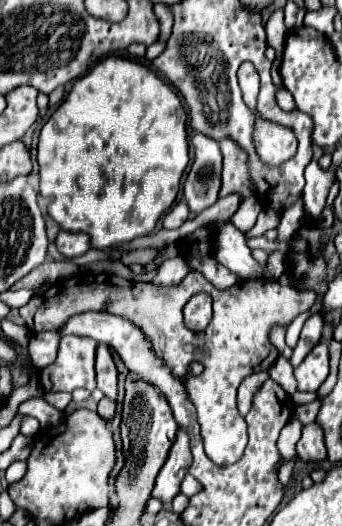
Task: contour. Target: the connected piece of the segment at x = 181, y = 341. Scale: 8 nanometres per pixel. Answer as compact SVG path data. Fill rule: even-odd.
M195 270L173 286L129 280L121 280L119 286L117 276L97 274L85 282L77 280L77 276L55 282L47 292L35 294L25 306L21 306L19 314L31 332L35 332L35 328L37 332L57 330L71 316L89 310L117 314L129 318L129 322L137 324L145 332L153 344L153 354L161 356L161 360L173 368L175 376L185 376L191 362L201 362L205 372L199 376L185 376L185 390L189 392L189 400L197 410L207 456L219 466L229 466L243 456L247 446L247 424L237 412L235 404L239 384L245 376L259 370L269 370L275 364L279 350L269 340L271 328L293 322L297 314L307 312L315 304L315 298L317 294L311 290L299 292L291 286L281 286L277 280L273 280L273 290L269 280L263 280L263 284L237 282L233 288L219 290L209 286L205 276ZM197 292L209 292L213 296L213 315L205 332L191 332L183 324L181 310Z

